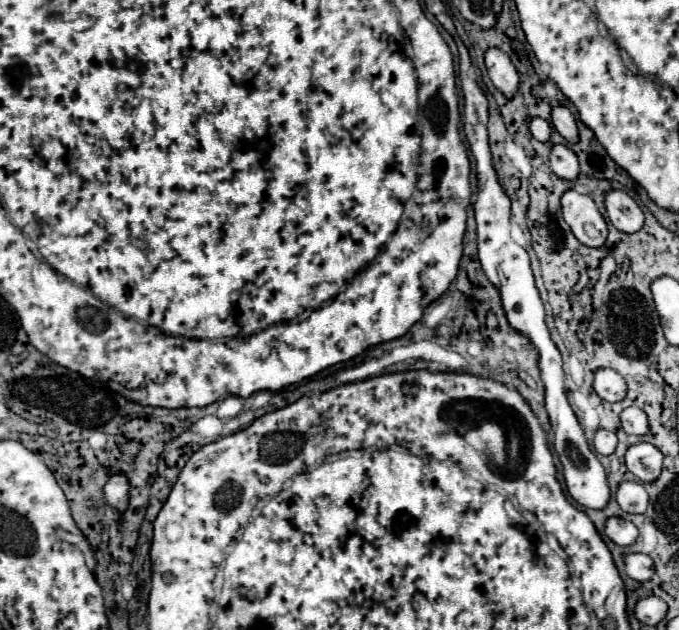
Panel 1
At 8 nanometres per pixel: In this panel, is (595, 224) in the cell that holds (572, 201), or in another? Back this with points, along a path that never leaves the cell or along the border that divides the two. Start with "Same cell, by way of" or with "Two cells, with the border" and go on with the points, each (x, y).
Same cell, by way of (586, 210)

